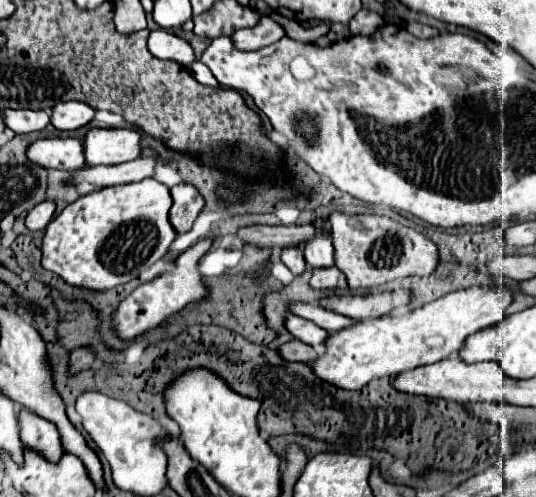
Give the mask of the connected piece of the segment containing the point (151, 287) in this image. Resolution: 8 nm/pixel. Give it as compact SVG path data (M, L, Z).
M199 241L197 245L189 247L185 253L181 253L175 261L175 269L169 273L159 275L157 279L139 285L129 297L125 297L115 311L115 331L123 339L133 339L135 335L141 335L157 325L161 325L167 317L177 313L189 303L197 303L207 295L205 285L201 283L201 275L197 271L197 261L203 257L203 253L211 247L211 241Z

